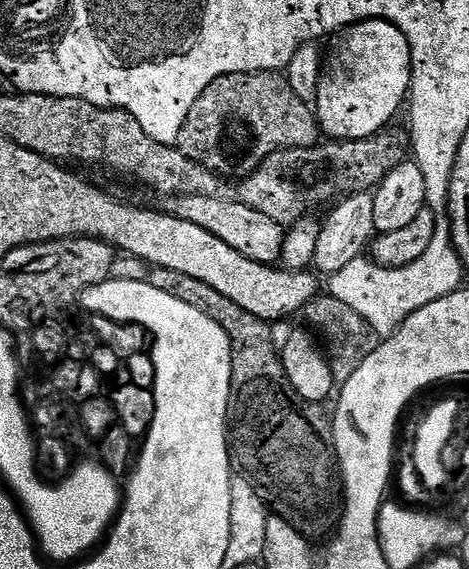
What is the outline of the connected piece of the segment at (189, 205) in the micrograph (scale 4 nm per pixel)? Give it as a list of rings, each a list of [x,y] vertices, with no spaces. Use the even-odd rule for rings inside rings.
[[[184,196],[173,201],[173,215],[192,222],[192,226],[201,226],[208,234],[216,234],[220,242],[232,246],[236,254],[244,254],[244,258],[252,258],[252,262],[260,262],[271,266],[282,259],[282,247],[286,241],[287,229],[283,225],[272,222],[268,214],[260,214],[260,210],[252,210],[252,206],[244,206],[241,199],[222,200],[216,196]]]

